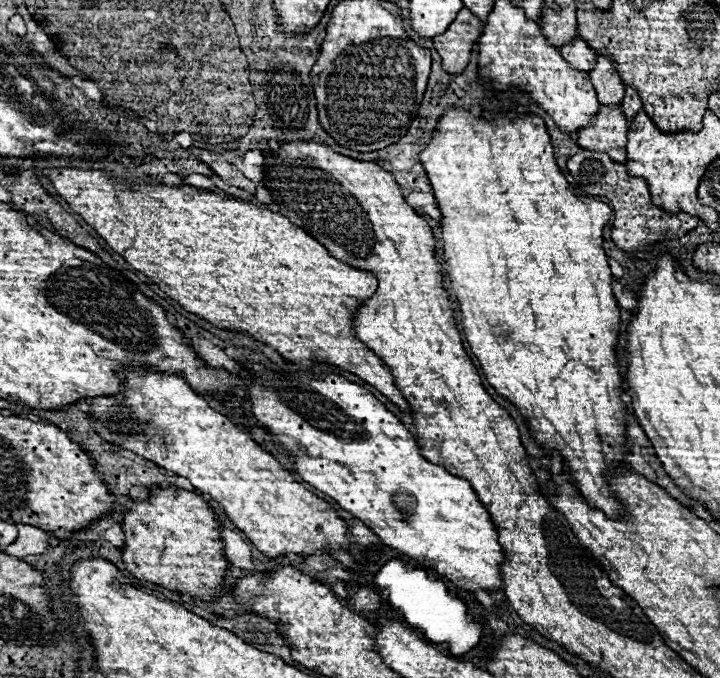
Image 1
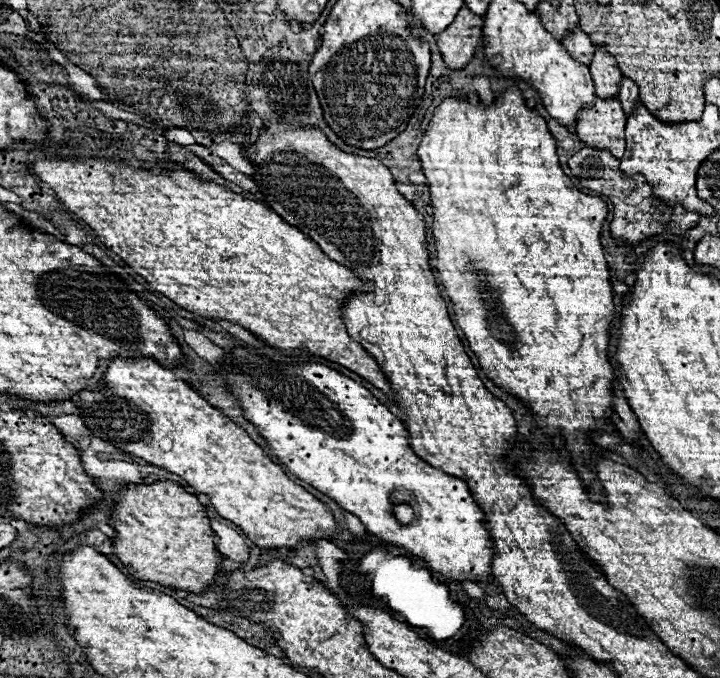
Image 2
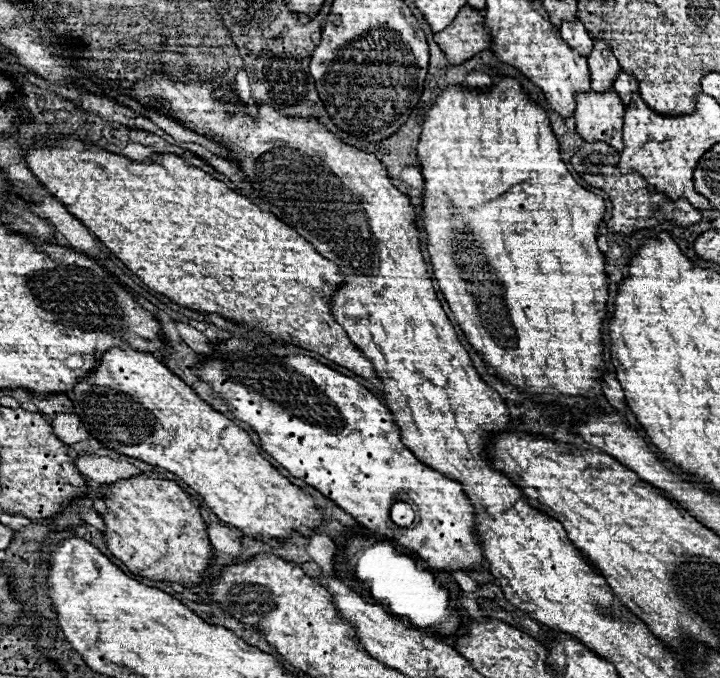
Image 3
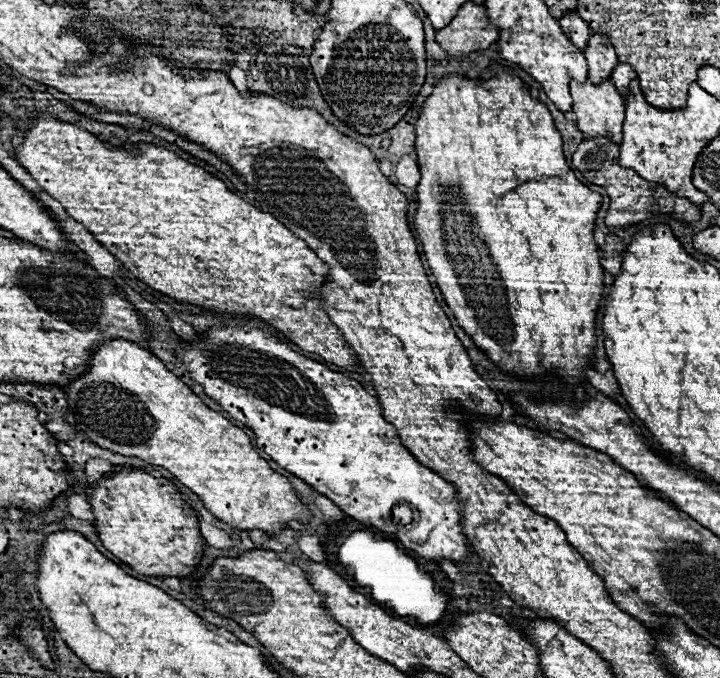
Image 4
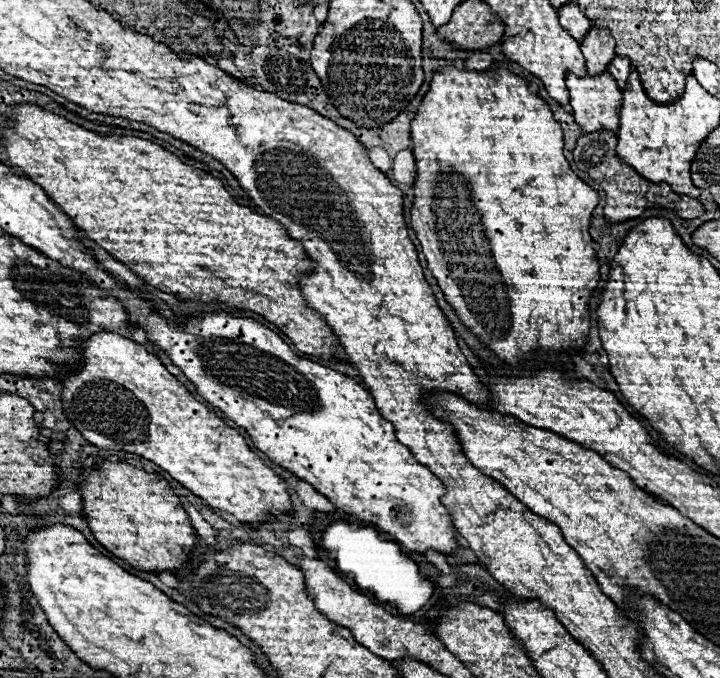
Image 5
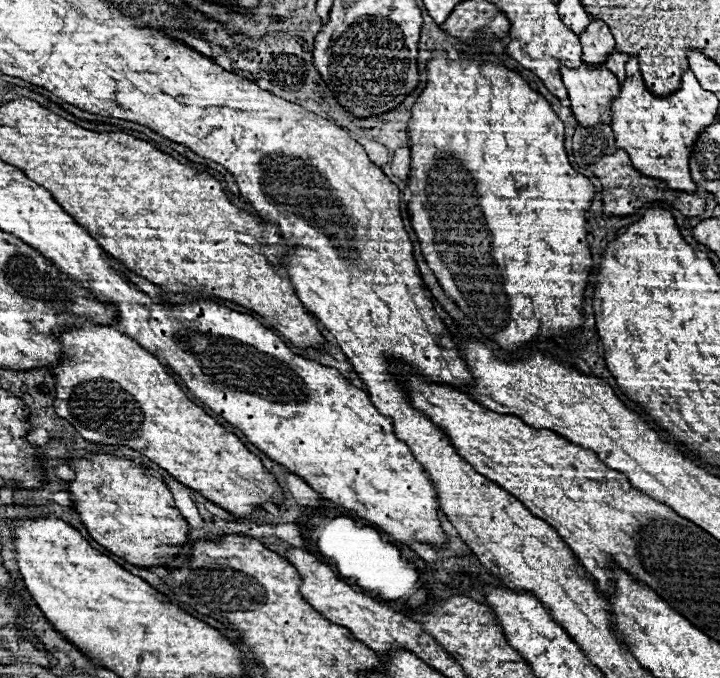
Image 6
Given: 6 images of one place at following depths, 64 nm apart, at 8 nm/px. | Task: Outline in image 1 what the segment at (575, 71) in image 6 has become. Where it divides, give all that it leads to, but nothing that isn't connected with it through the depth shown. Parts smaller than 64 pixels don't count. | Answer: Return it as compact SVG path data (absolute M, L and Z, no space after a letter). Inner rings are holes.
M600 106L590 126L578 130L578 144L586 150L606 152L614 162L626 162L628 120L620 106Z

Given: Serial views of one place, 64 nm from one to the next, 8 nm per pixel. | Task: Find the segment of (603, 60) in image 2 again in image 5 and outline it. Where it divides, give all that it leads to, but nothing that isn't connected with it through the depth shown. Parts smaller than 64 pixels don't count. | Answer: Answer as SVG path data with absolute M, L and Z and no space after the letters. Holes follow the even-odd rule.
M590 28L590 32L582 40L582 52L586 58L586 70L590 74L602 74L614 54L614 38L606 28Z

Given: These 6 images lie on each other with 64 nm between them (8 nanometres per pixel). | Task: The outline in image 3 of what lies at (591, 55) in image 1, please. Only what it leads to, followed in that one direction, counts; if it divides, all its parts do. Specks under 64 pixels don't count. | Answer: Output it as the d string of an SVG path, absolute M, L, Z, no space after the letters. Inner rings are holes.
M576 20L576 22L562 22L560 34L570 44L570 48L576 50L580 56L586 58L590 54L592 38L590 38L590 34L586 32L586 28L584 28L584 24L580 20Z

